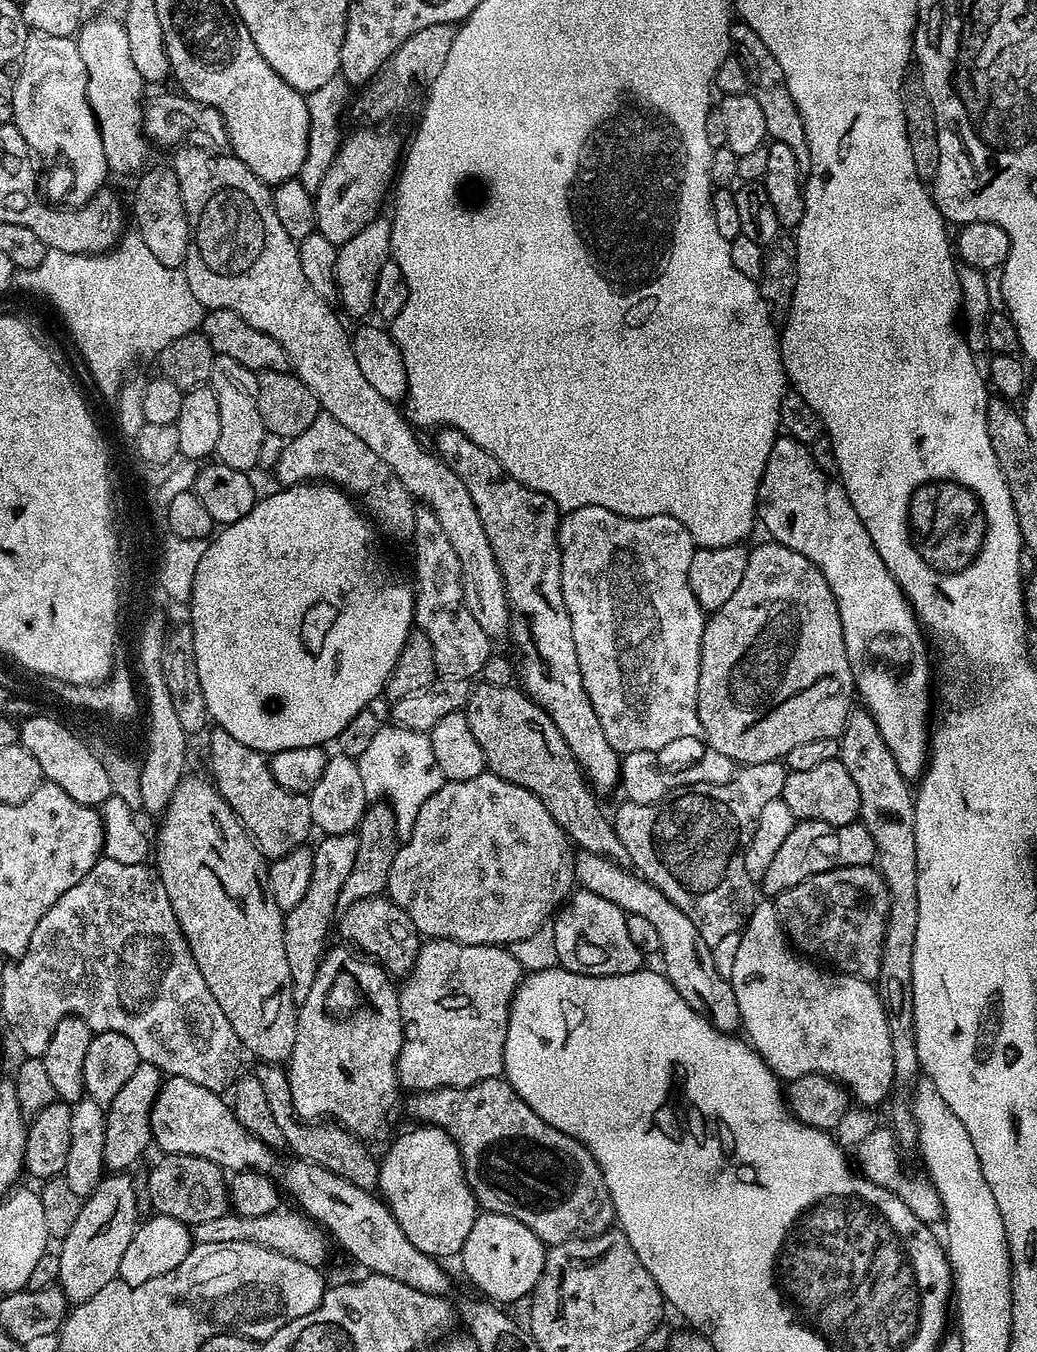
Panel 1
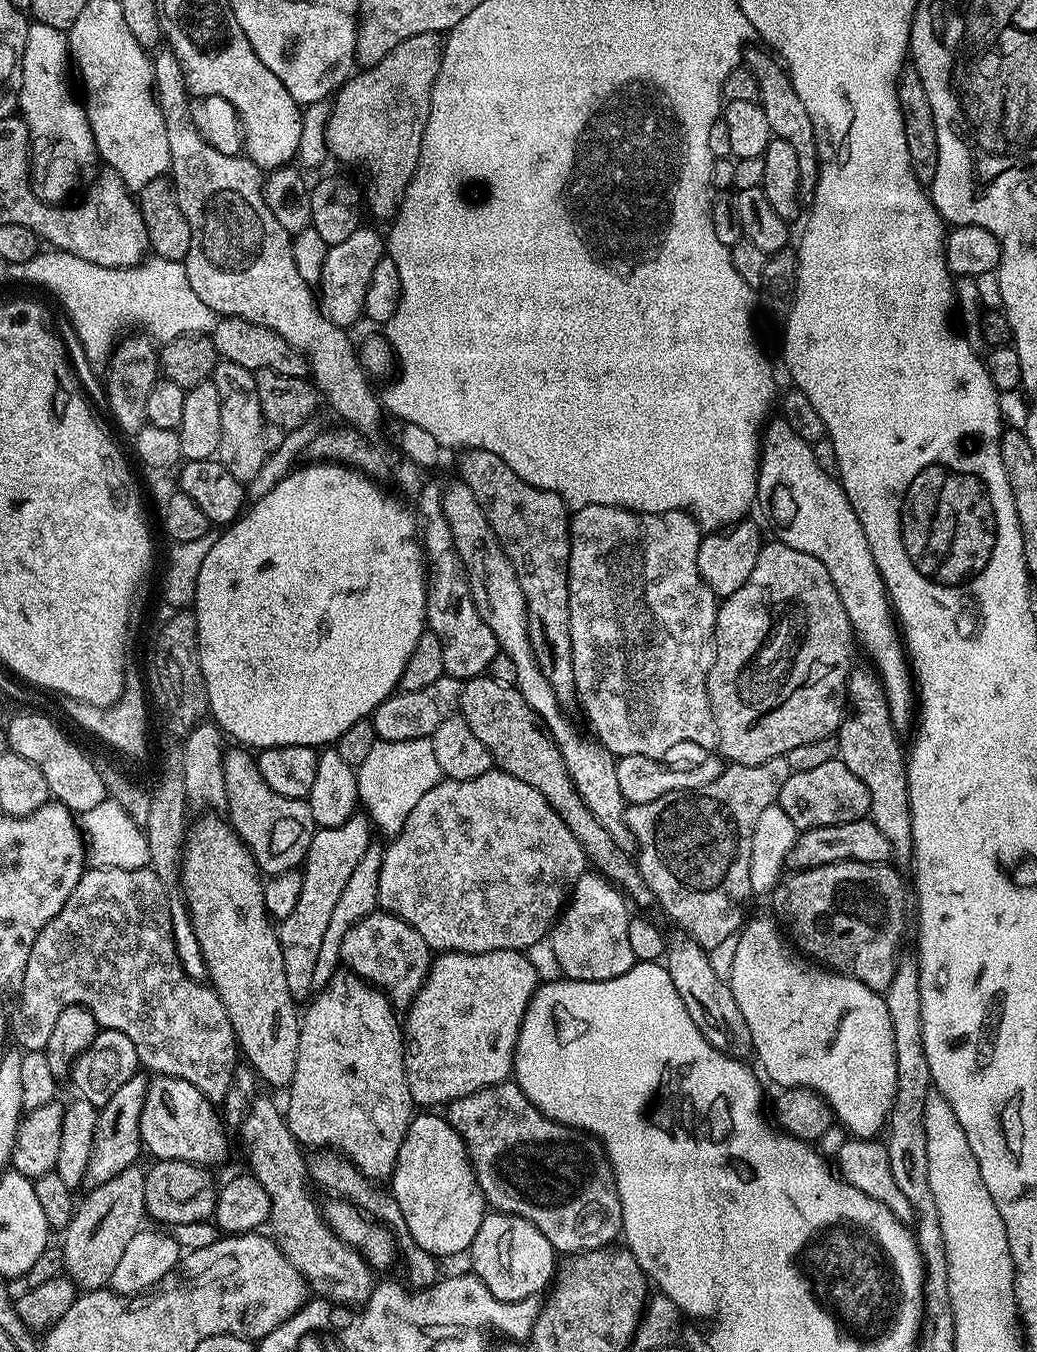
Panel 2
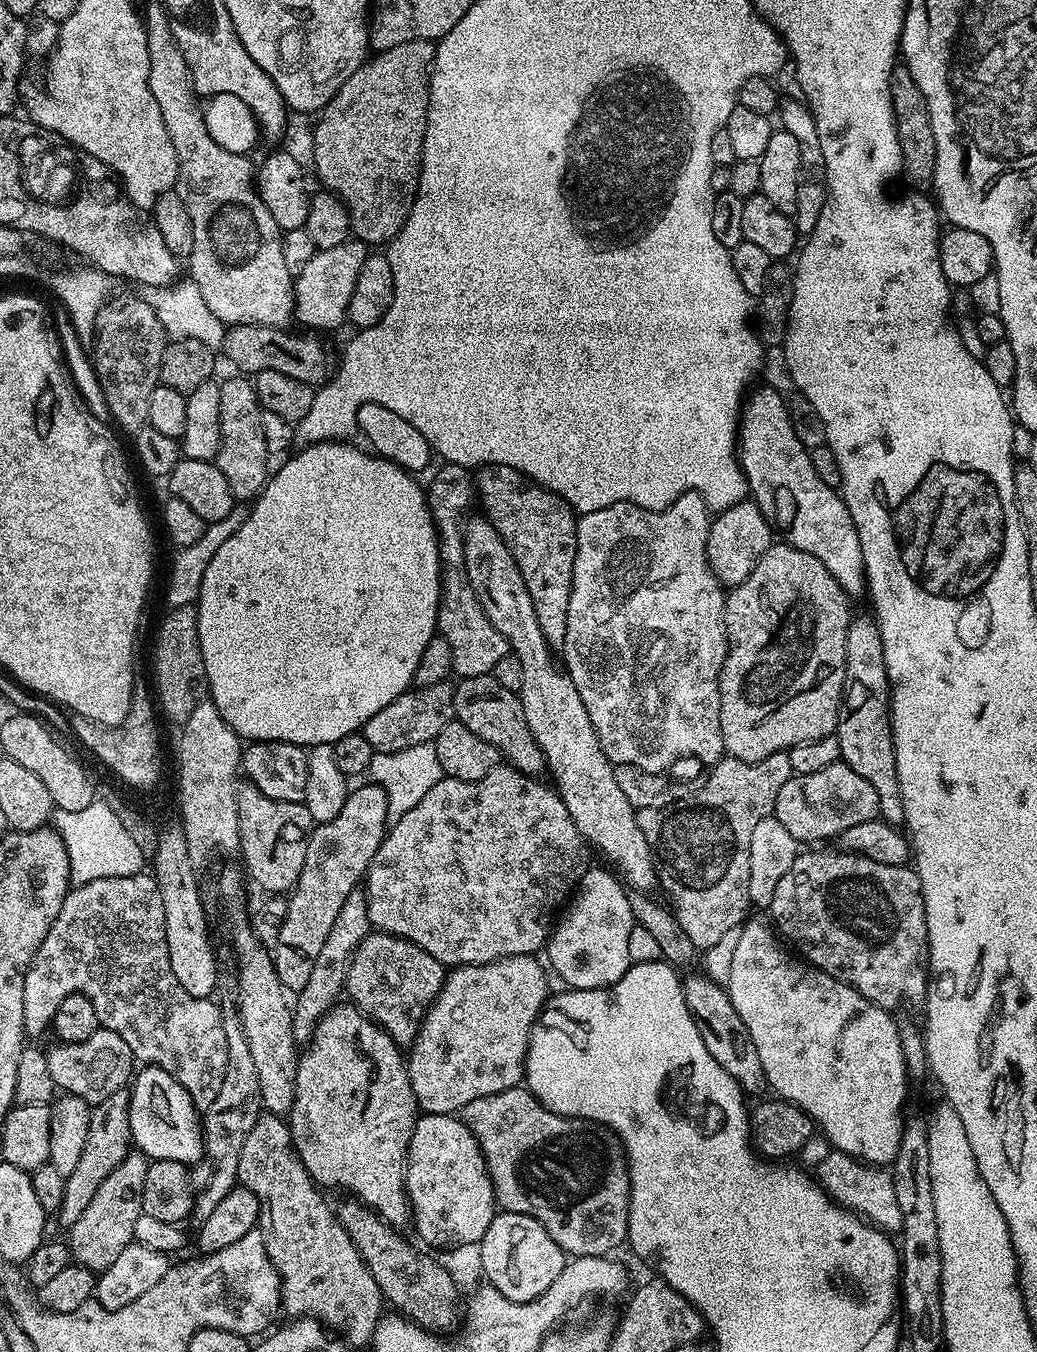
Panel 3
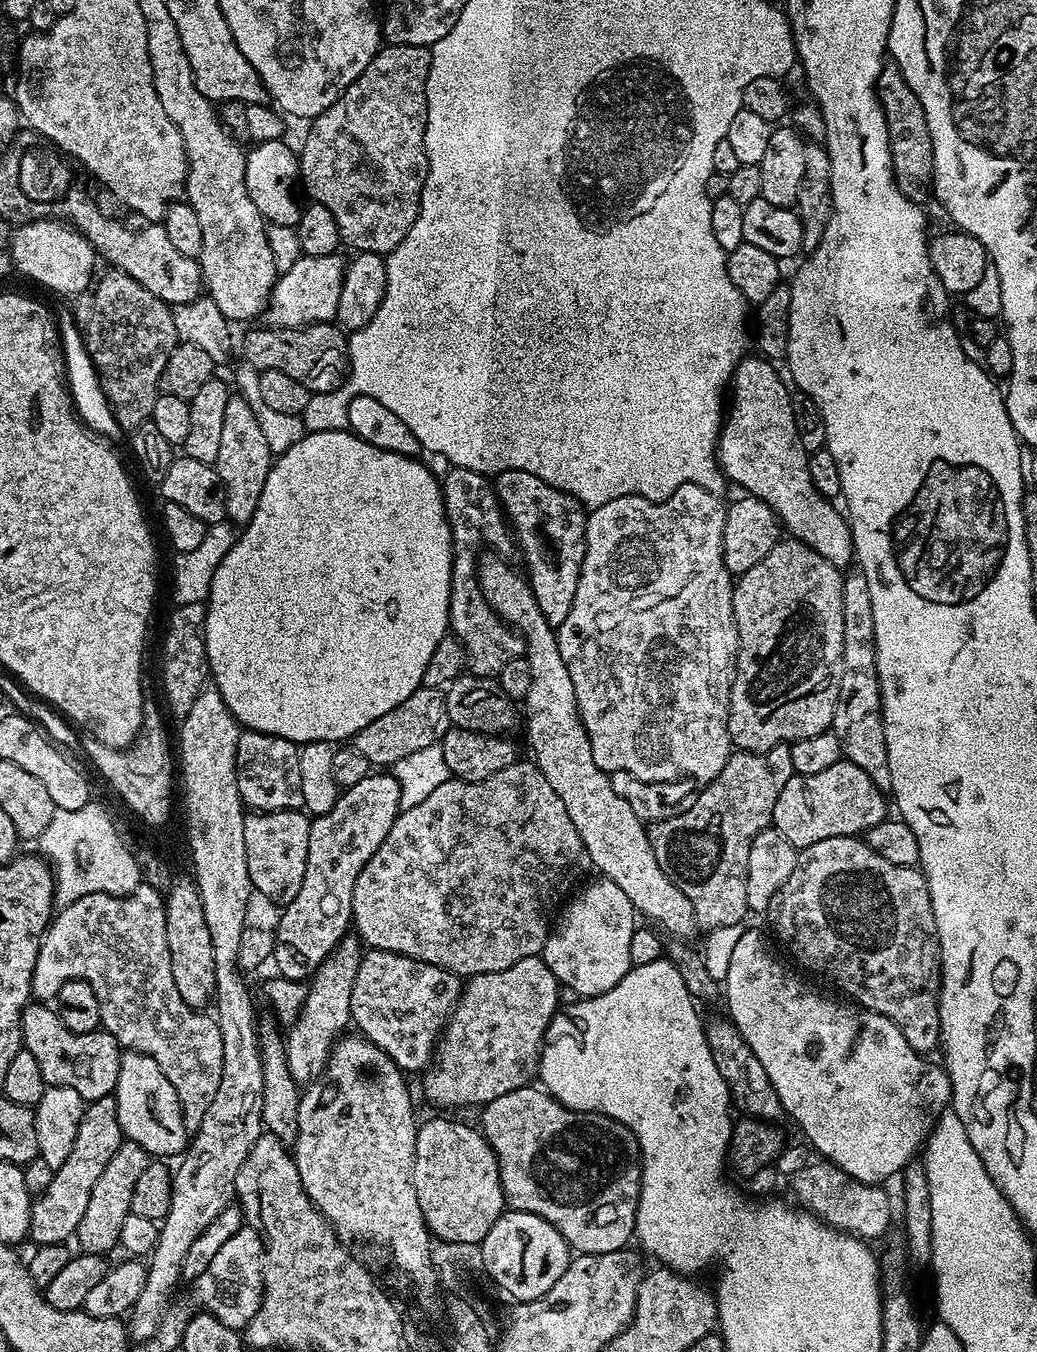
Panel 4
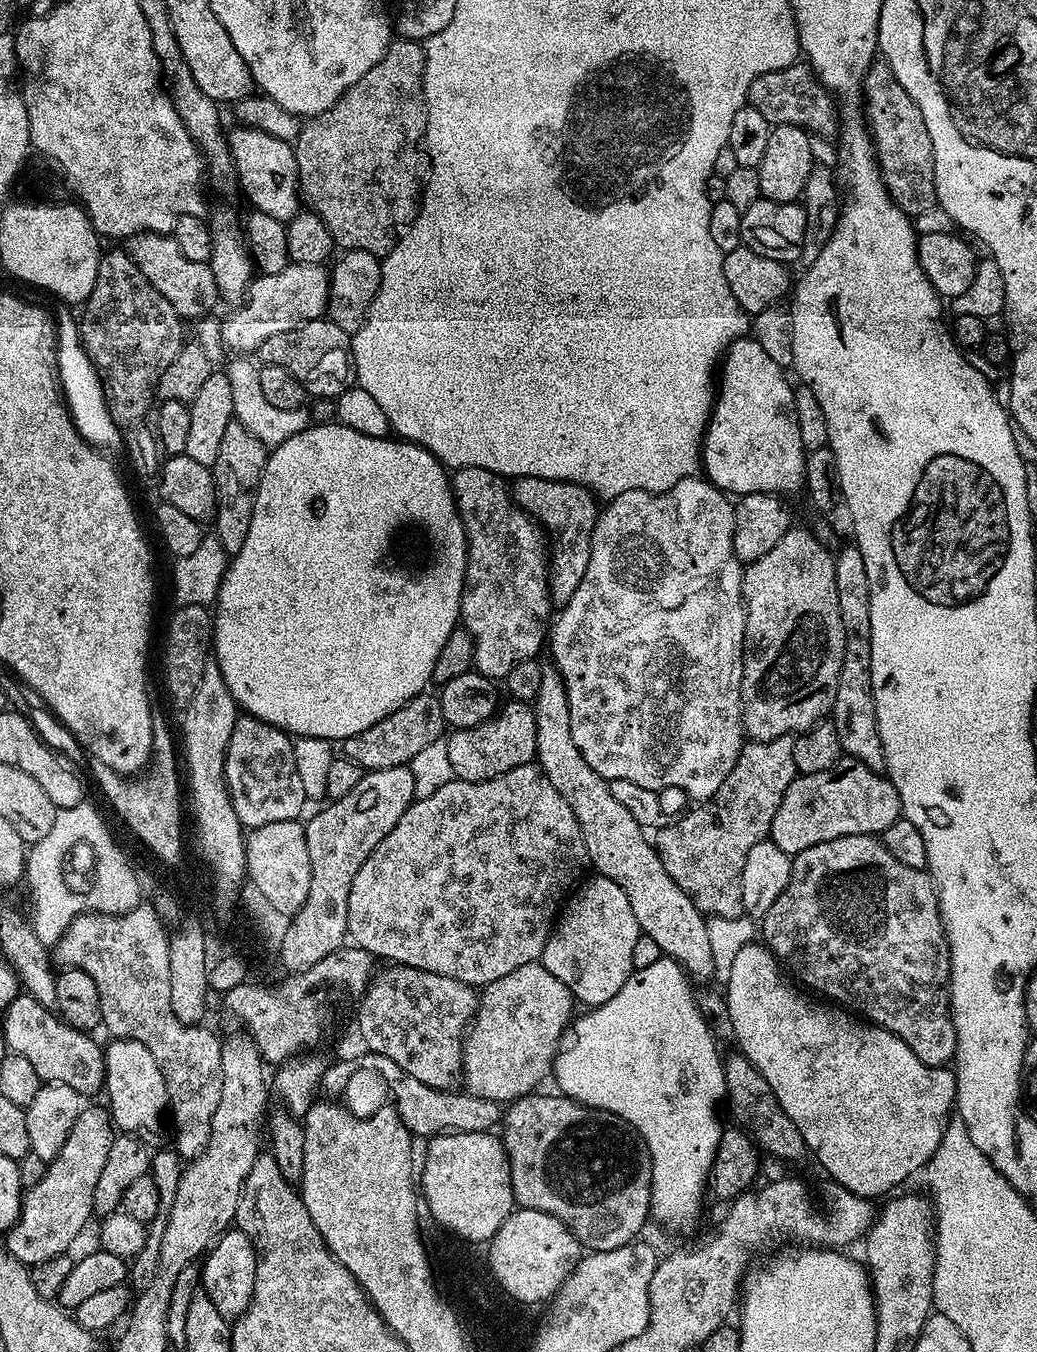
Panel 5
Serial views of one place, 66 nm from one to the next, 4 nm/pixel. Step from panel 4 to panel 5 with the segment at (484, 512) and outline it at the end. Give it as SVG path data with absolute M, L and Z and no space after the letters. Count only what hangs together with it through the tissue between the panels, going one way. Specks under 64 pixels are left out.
M458 468L450 479L468 540L460 624L474 642L475 671L500 682L523 660L537 659L540 647L546 644L546 628L536 617L540 592L550 588L546 533L516 503L505 477L481 468Z

